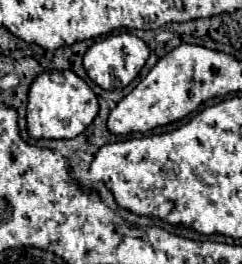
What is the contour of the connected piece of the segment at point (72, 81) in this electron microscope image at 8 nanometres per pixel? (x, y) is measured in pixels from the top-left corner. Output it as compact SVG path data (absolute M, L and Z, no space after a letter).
M73 71L41 73L27 93L27 133L33 139L73 139L87 129L97 111L95 93Z

